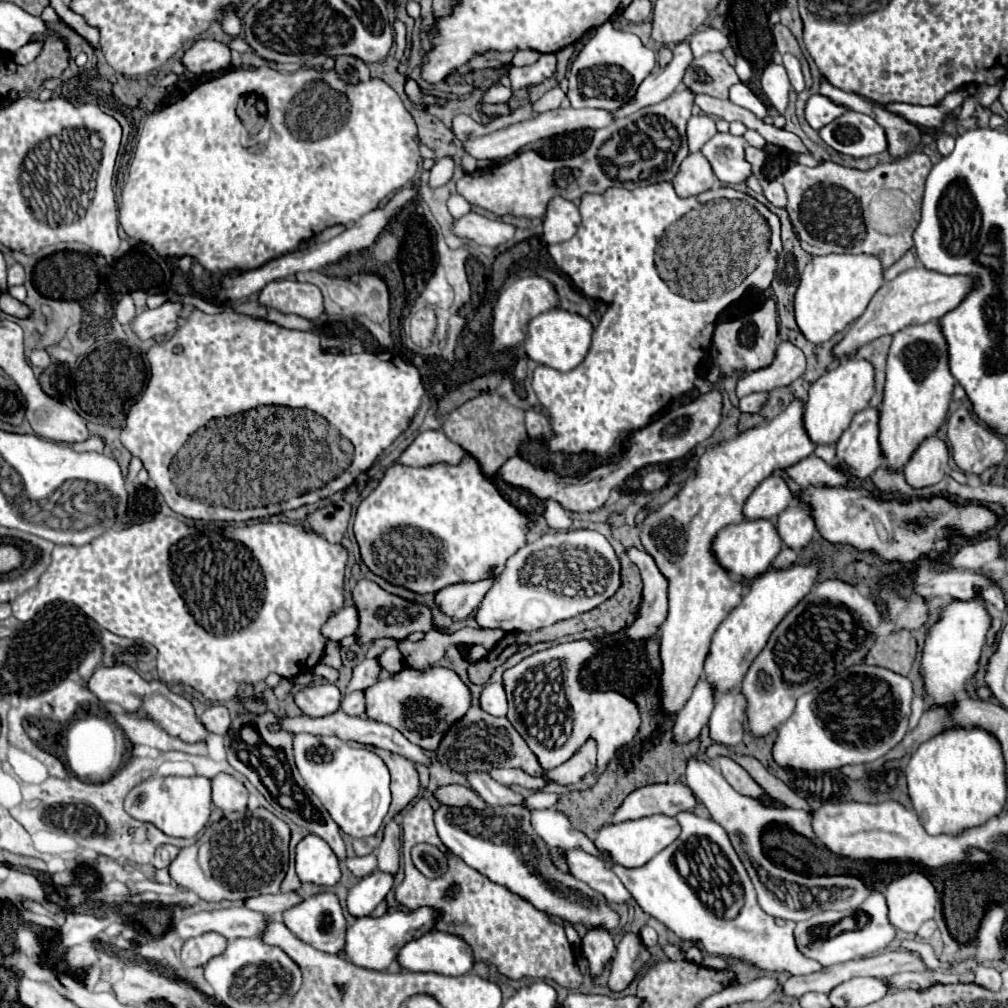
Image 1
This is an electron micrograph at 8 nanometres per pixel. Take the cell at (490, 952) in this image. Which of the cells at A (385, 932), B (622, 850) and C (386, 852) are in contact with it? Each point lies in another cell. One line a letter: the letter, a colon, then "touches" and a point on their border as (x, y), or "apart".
A: touches (423, 906)
B: apart
C: touches (401, 846)

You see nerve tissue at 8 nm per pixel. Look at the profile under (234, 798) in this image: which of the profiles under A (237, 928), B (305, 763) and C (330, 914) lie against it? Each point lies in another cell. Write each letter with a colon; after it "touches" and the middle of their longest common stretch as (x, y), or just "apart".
A: apart
B: apart
C: apart

